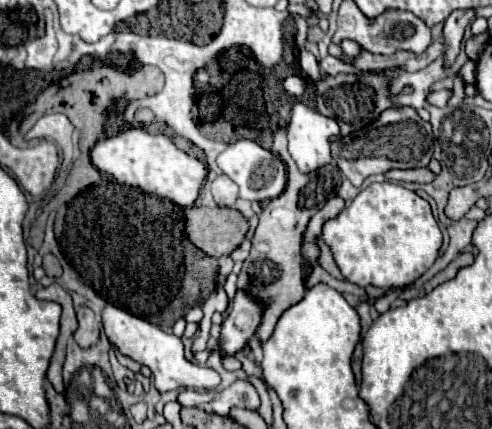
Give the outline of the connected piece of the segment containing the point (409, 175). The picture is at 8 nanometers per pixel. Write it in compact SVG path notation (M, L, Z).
M415 168L415 170L389 170L385 174L389 180L395 182L419 182L419 184L427 184L433 182L435 174L429 168Z

